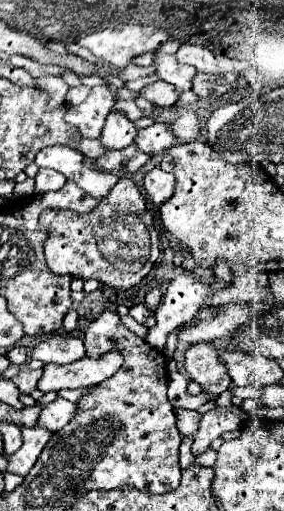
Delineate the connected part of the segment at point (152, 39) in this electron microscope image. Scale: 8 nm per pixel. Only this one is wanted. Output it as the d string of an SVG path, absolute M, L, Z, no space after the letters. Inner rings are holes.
M119 25L85 35L77 39L77 45L89 49L97 59L105 63L125 67L137 55L157 51L167 39L169 33L153 25Z

